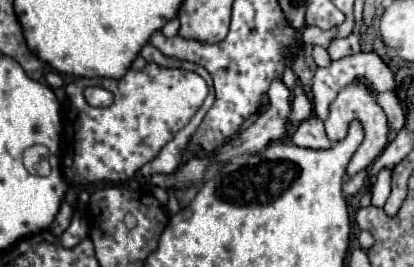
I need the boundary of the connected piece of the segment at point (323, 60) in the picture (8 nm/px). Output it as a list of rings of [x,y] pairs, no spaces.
[[[314,46],[312,56],[317,67],[325,68],[330,66],[330,64],[332,63],[330,56],[324,47]]]

